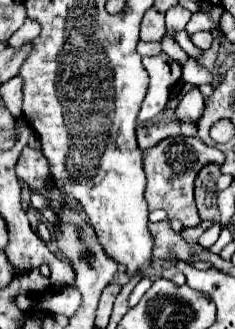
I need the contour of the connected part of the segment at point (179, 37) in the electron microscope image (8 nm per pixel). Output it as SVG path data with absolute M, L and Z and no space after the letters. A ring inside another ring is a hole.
M181 30L181 32L175 32L175 40L177 40L177 44L187 52L187 54L191 54L191 56L199 56L201 58L201 50L197 50L191 42L189 42L189 36L187 36L187 32L185 30Z

